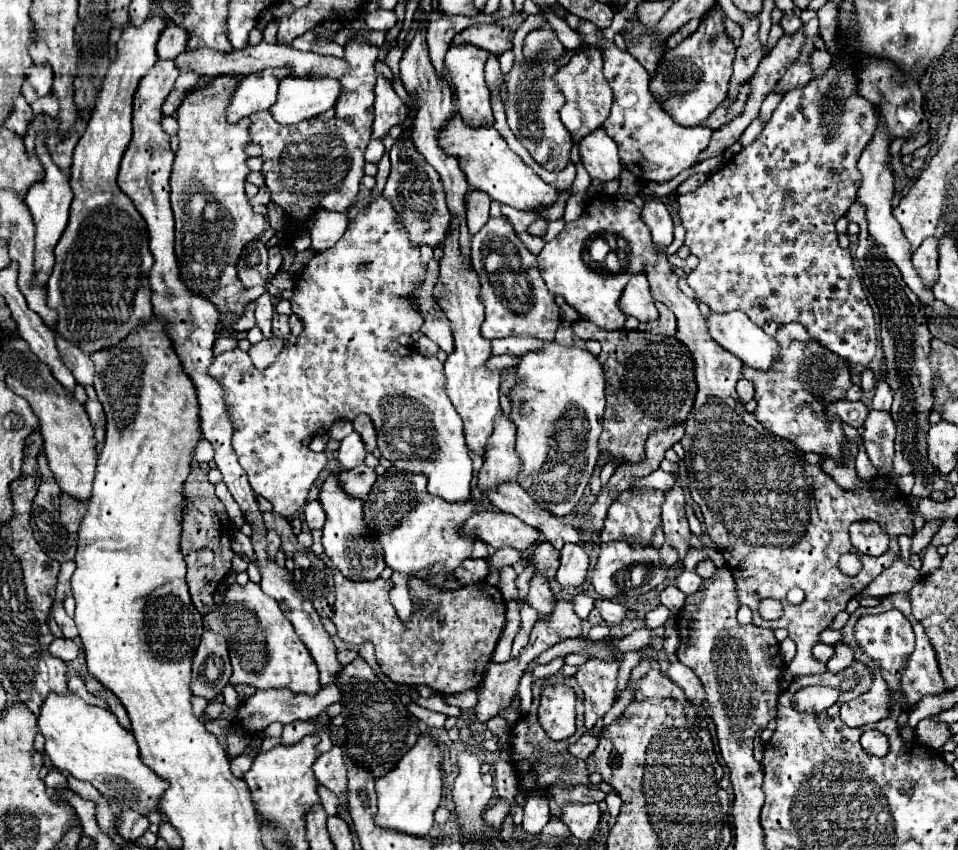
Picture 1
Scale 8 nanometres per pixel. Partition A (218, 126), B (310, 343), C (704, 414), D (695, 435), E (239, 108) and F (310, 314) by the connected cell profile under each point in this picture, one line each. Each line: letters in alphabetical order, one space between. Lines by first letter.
A
B F
C D
E

